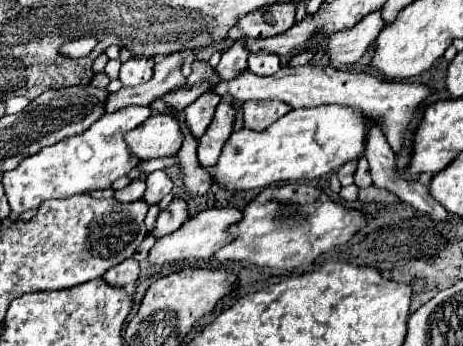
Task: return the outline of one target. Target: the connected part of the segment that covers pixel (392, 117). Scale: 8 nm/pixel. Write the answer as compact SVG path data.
M303 65L303 67L281 67L277 75L271 77L259 77L251 71L245 71L239 75L239 79L233 79L231 83L219 83L219 87L213 87L211 91L219 93L225 99L237 99L237 101L251 101L251 99L279 99L293 109L297 107L315 107L315 105L357 105L365 111L373 111L375 115L381 115L385 119L387 129L387 141L395 155L399 155L405 147L405 131L415 115L417 109L427 105L427 99L431 97L431 89L423 83L401 83L401 81L383 81L379 75L373 73L353 73L353 71L339 71L333 67L319 67L319 65Z

